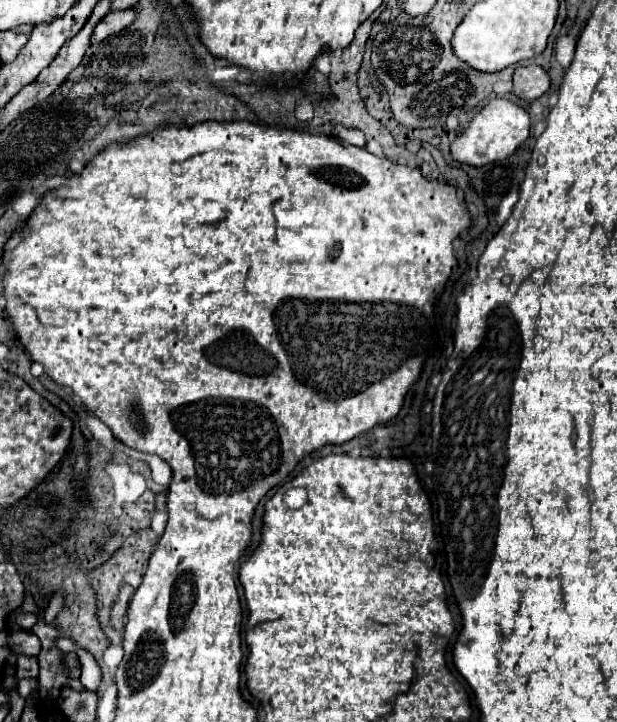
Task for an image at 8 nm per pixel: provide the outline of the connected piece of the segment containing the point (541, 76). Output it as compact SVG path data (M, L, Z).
M538 65L518 67L514 71L514 93L522 101L530 103L550 91L550 75Z

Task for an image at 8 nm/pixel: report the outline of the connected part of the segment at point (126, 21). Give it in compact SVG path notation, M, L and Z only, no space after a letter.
M128 7L128 9L122 9L122 11L110 11L106 15L106 19L102 19L102 23L96 27L94 37L92 37L92 43L100 41L100 39L106 39L108 35L118 33L120 29L126 29L128 25L132 25L132 21L136 17L138 17L136 7Z

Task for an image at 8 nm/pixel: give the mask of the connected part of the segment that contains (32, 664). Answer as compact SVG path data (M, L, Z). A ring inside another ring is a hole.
M16 653L16 677L36 677L36 675L38 675L36 657Z

